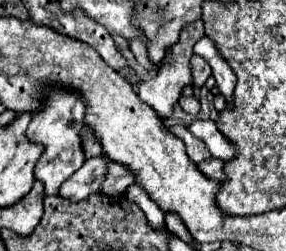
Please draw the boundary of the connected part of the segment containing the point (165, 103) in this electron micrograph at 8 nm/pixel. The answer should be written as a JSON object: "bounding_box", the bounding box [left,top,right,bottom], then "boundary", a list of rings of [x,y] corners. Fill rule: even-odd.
{"bounding_box":[137,19,203,121],"boundary":[[[197,19],[197,21],[193,21],[193,23],[187,23],[187,25],[183,27],[181,35],[179,35],[179,41],[171,47],[171,57],[165,59],[165,63],[163,63],[161,69],[159,69],[159,73],[157,73],[153,79],[143,81],[143,83],[139,85],[139,91],[137,91],[139,99],[145,101],[147,105],[151,105],[151,107],[155,109],[155,113],[157,113],[163,121],[167,121],[167,119],[173,115],[173,105],[179,101],[181,89],[191,83],[189,59],[191,59],[191,55],[193,55],[193,45],[199,41],[201,35],[203,35],[203,21],[201,21],[201,19]]]}

